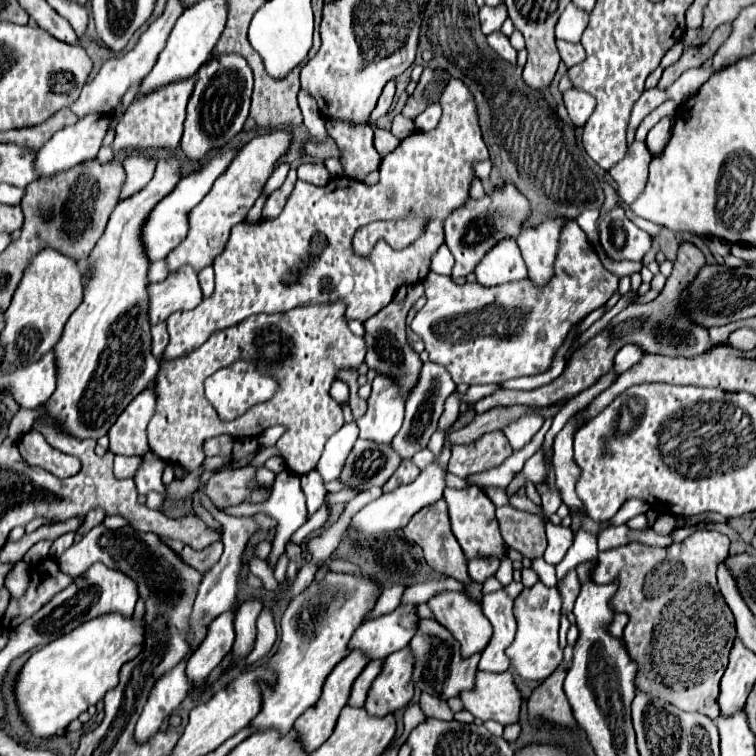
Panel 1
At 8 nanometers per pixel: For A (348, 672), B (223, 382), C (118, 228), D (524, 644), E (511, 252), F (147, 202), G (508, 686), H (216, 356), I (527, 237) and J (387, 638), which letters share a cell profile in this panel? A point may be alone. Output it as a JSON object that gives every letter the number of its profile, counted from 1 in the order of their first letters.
{"A":1,"B":2,"C":3,"D":4,"E":5,"F":3,"G":6,"H":7,"I":8,"J":9}

